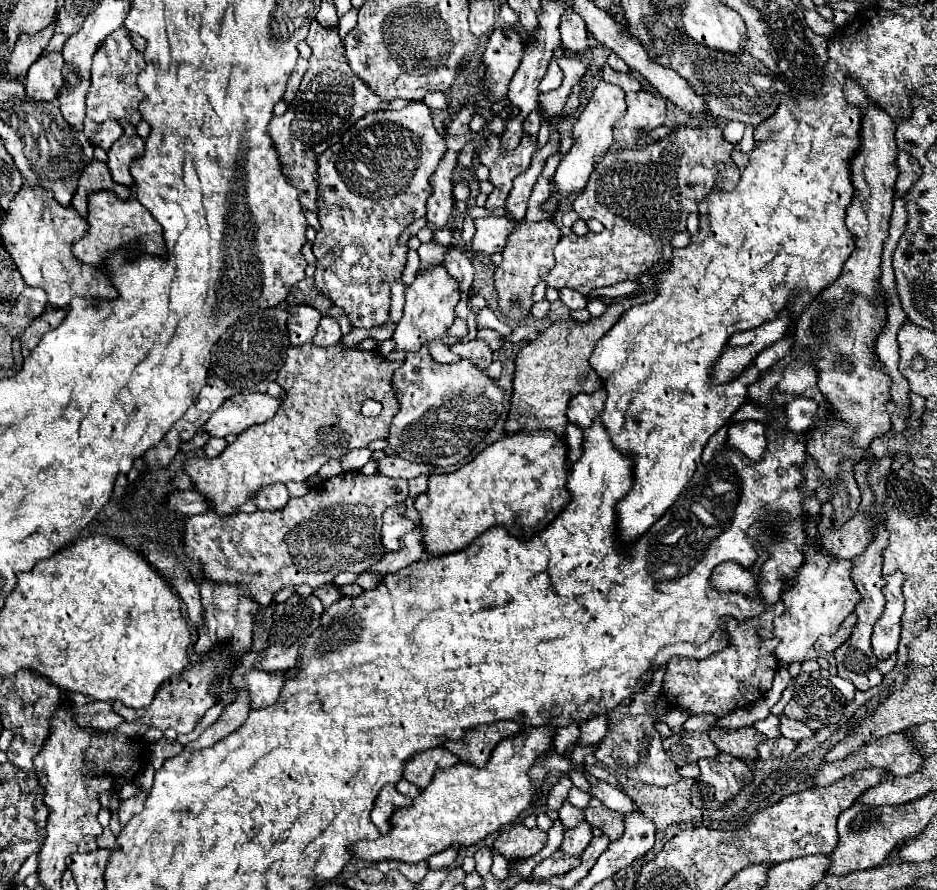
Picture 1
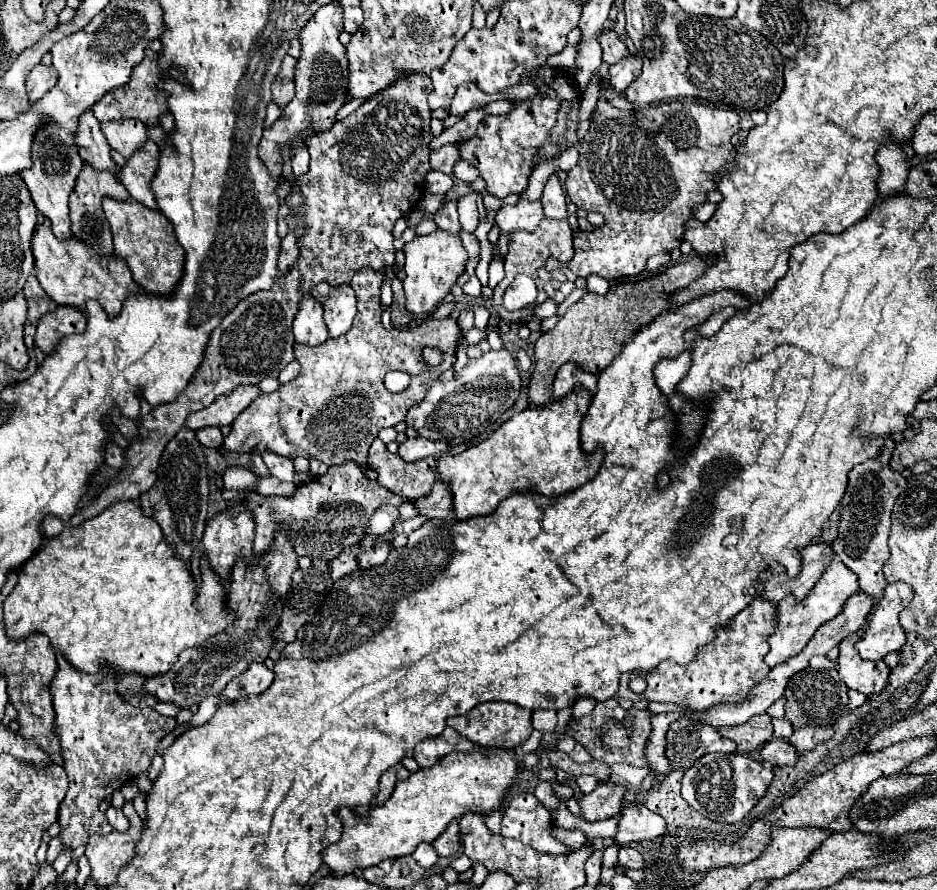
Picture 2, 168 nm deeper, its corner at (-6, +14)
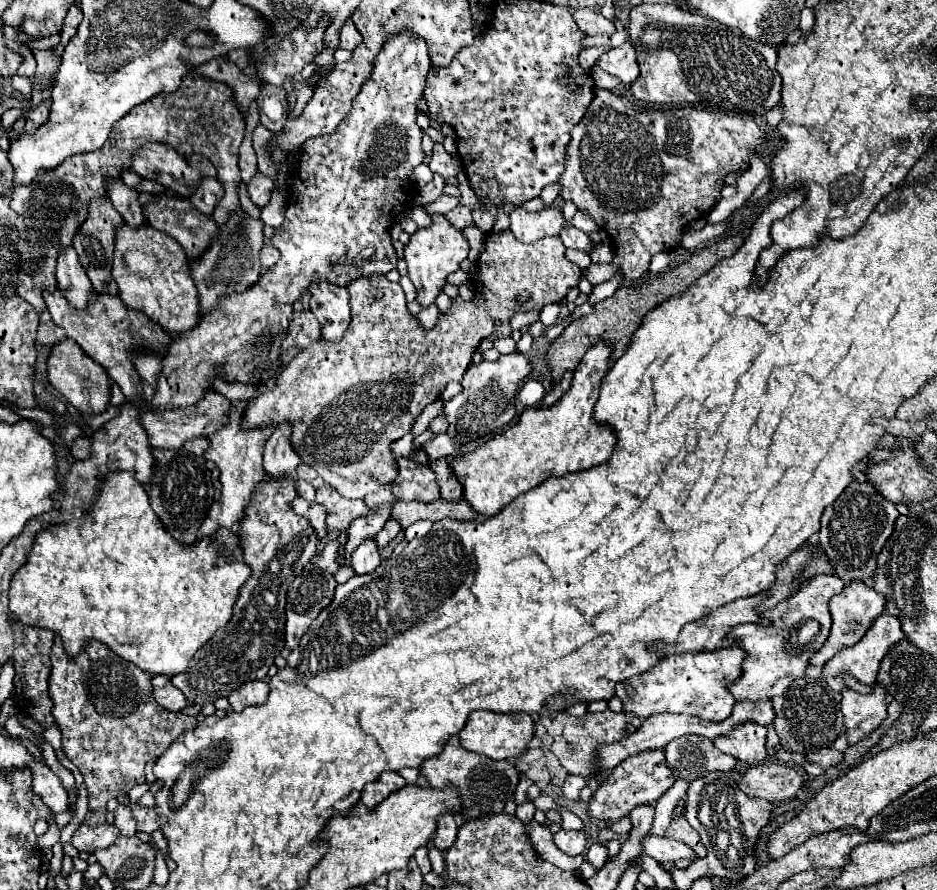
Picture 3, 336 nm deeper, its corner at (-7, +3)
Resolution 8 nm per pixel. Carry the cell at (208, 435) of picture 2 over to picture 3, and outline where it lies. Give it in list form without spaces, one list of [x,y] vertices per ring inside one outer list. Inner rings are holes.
[[[194,437],[184,443],[184,449],[192,451],[194,455],[204,455],[208,449],[208,441],[206,441],[206,437]]]

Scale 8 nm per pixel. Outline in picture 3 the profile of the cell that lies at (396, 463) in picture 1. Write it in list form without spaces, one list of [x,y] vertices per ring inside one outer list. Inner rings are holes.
[[[438,433],[430,441],[424,443],[424,451],[428,453],[430,461],[440,459],[440,457],[450,457],[458,449],[458,443],[448,435],[448,433]]]

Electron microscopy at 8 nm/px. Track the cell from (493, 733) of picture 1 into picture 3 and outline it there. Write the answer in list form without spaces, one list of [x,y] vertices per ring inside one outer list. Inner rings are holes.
[[[472,711],[464,729],[460,731],[462,747],[492,759],[508,759],[508,757],[522,755],[532,735],[534,735],[534,723],[528,713],[508,713],[508,715],[500,713],[498,715],[494,711]]]

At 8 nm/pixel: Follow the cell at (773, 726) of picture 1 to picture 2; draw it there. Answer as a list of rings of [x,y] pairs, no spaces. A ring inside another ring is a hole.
[[[773,718],[773,728],[775,728],[775,736],[781,738],[789,738],[793,732],[793,726],[787,718]]]

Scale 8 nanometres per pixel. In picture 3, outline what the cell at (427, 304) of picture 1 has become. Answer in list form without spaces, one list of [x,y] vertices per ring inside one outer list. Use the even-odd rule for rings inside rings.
[[[434,213],[430,217],[432,217],[432,223],[424,229],[418,229],[414,235],[410,235],[410,241],[404,245],[404,259],[408,263],[408,277],[412,279],[416,291],[418,291],[416,301],[422,307],[428,307],[434,303],[434,299],[440,295],[440,287],[446,285],[448,273],[458,271],[460,263],[468,257],[468,241],[464,239],[462,231],[456,229],[440,213]]]

